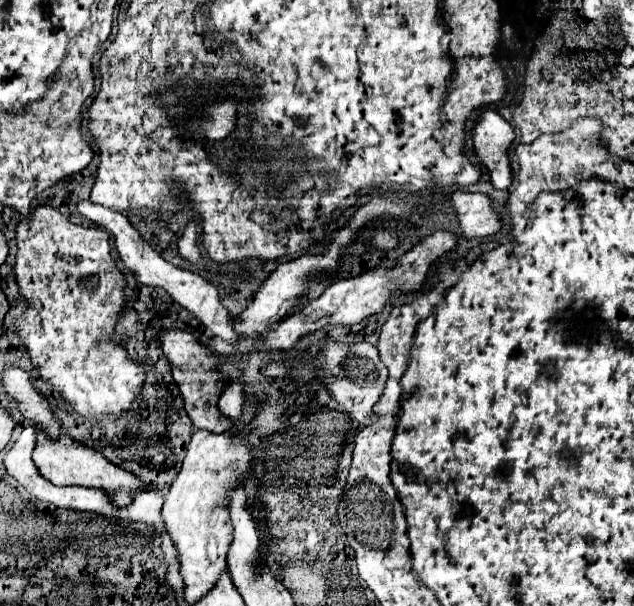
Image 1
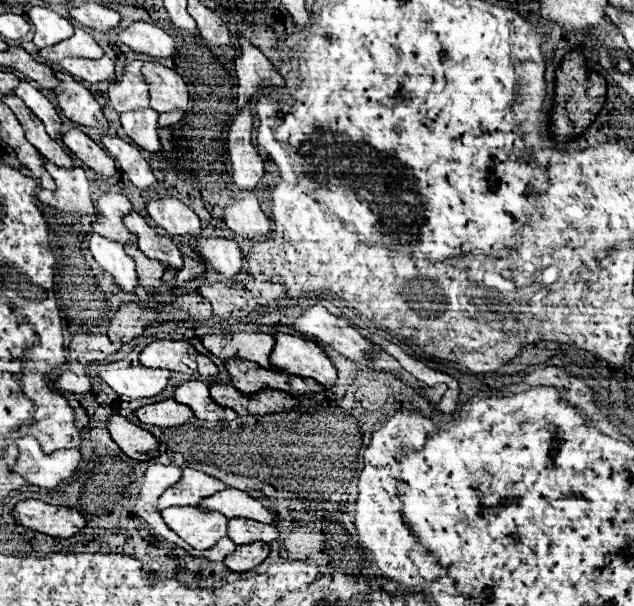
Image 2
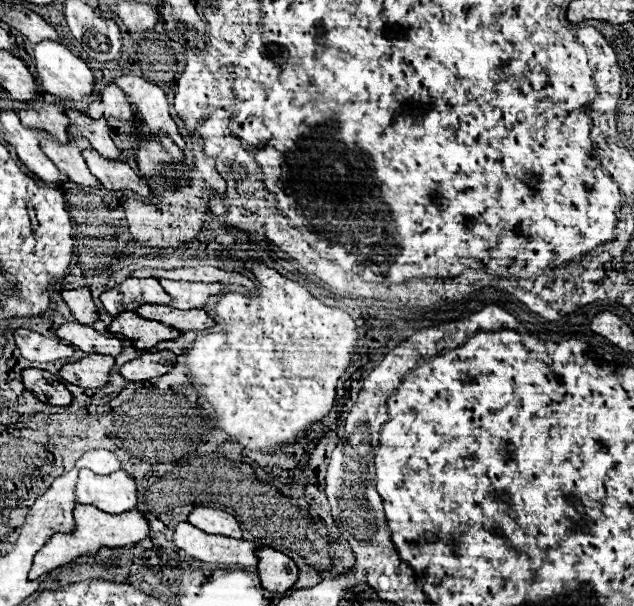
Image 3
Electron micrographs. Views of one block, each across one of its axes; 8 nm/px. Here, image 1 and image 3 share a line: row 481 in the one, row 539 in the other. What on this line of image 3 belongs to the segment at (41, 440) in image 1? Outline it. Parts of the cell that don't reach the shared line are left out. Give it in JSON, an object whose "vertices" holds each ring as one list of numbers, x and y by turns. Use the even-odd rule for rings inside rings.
{"vertices":[[76,504,74,520,76,520,76,524,74,524,72,532,54,532,54,536,50,536,50,540,36,552,30,580,36,580,38,576,42,576,62,564,68,564,80,556,96,554,100,548,132,546,148,534,148,520,138,510,128,510,122,514,108,514,108,512,100,512,98,508,92,508,90,504]]}

